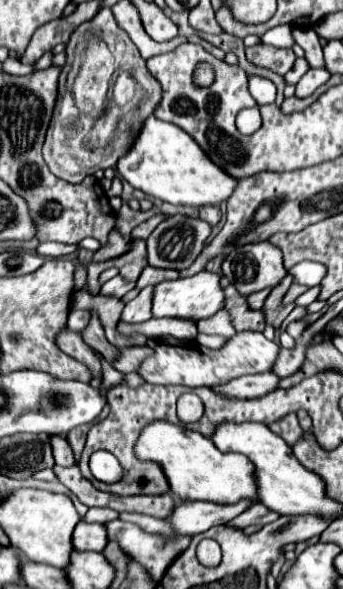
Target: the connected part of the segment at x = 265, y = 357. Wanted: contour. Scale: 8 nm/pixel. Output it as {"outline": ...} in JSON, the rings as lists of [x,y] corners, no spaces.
{"outline":[[[251,330],[237,332],[235,338],[231,338],[219,350],[209,350],[209,348],[199,346],[197,342],[165,336],[157,342],[155,354],[147,358],[137,372],[149,384],[183,384],[189,388],[221,386],[243,374],[271,372],[277,360],[277,354],[279,354],[279,346],[273,340],[267,340],[261,332],[251,332]]]}

